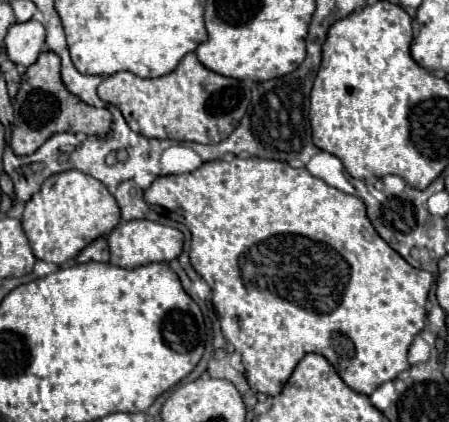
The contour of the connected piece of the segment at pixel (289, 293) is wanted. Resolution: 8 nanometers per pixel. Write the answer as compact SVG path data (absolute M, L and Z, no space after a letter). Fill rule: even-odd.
M235 156L233 160L213 160L201 164L201 168L187 172L187 174L175 174L175 176L159 176L155 182L145 190L145 202L161 216L167 216L175 222L185 224L191 230L191 264L197 270L197 274L211 286L213 292L213 306L219 314L221 330L227 342L233 344L233 348L241 354L247 382L253 390L269 396L277 396L289 376L293 374L299 360L309 354L321 354L325 356L337 370L337 374L343 378L343 382L361 394L371 394L377 386L395 380L397 374L409 368L407 352L413 342L413 338L425 328L425 300L429 294L429 288L433 284L433 276L427 270L417 270L409 262L405 262L373 228L373 224L367 218L365 204L359 196L349 196L329 184L325 184L321 178L315 178L307 172L307 168L291 168L285 162L277 160L263 160L263 158L241 158Z

